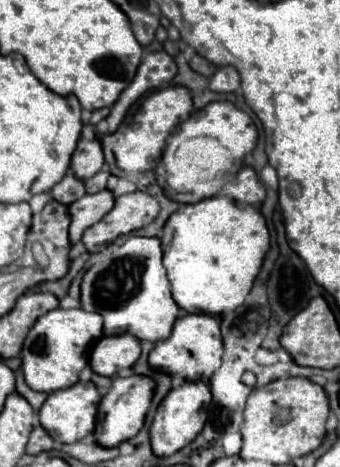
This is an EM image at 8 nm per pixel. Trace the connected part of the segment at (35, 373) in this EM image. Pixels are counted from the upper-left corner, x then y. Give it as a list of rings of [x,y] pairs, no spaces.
[[[61,307],[45,313],[29,329],[23,343],[21,369],[27,385],[43,393],[75,385],[79,381],[79,371],[87,367],[91,345],[101,337],[103,337],[103,317],[99,317],[99,313],[89,313],[85,309],[61,309]]]

